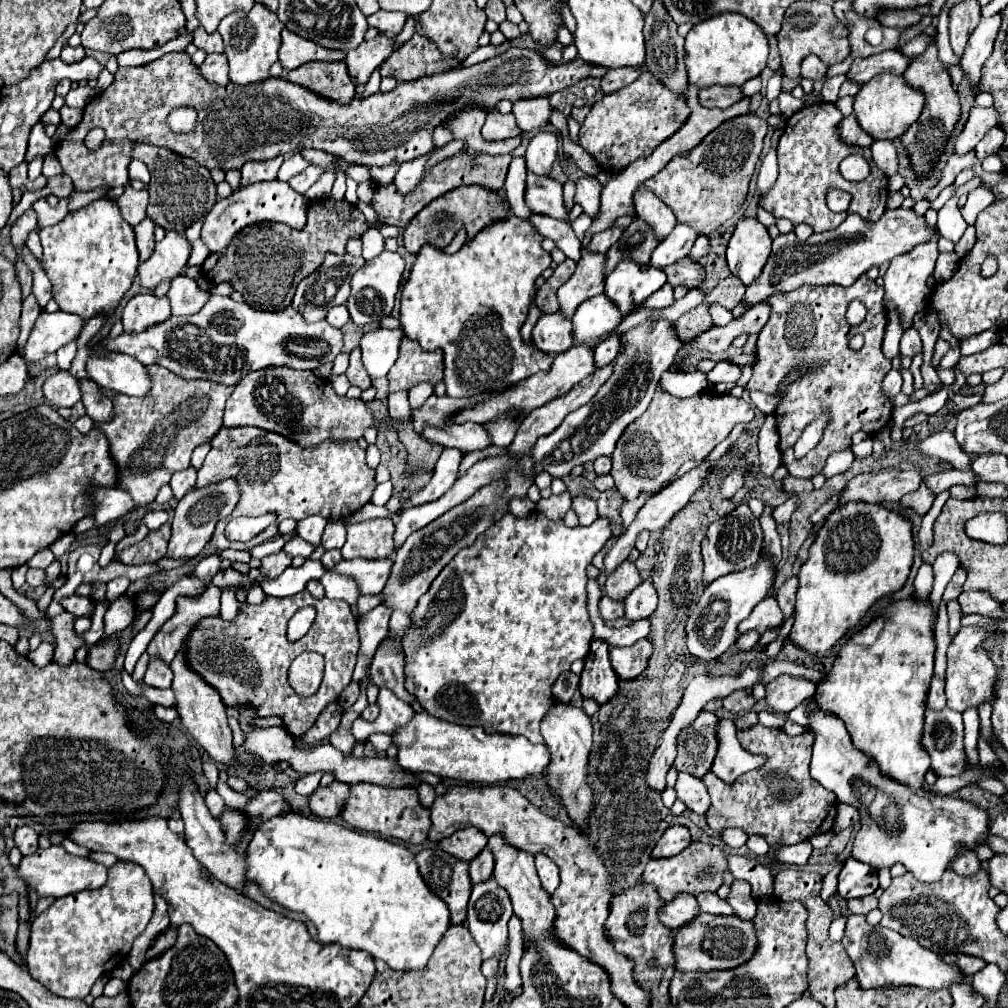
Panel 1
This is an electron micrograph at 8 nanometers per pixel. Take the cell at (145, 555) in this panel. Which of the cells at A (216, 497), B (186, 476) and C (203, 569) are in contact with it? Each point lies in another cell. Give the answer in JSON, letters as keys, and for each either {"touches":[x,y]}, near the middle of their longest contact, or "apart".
{"A":{"touches":[169,538]},"B":"apart","C":"apart"}

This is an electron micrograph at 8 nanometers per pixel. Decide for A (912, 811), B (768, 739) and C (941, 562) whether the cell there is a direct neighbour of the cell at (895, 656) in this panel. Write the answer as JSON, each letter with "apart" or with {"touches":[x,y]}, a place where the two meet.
{"A":{"touches":[863,752]},"B":"apart","C":{"touches":[931,605]}}

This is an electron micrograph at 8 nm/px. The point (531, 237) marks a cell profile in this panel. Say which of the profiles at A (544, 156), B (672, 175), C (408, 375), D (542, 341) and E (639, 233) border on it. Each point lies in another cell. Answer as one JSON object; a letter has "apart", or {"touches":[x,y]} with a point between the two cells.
{"A":"apart","B":"apart","C":{"touches":[429,351]},"D":{"touches":[540,350]},"E":"apart"}

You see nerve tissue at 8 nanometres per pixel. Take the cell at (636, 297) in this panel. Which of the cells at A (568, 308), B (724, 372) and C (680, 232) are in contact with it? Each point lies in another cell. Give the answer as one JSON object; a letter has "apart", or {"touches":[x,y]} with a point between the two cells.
{"A":{"touches":[604,284]},"B":"apart","C":{"touches":[655,267]}}

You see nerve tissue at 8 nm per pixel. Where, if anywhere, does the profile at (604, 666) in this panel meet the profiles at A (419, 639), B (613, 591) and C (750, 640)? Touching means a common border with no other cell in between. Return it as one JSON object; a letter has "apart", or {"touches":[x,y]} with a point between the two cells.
{"A":{"touches":[588,649]},"B":"apart","C":"apart"}

